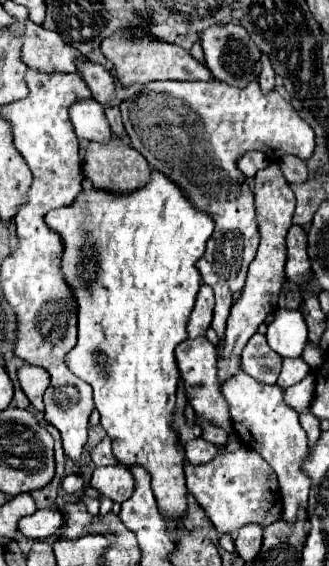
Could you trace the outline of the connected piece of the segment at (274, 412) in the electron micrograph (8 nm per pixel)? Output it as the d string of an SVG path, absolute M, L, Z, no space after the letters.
M240 370L232 380L226 380L222 384L222 394L230 404L232 424L242 446L256 450L274 468L284 502L282 520L292 524L294 520L298 520L298 510L300 508L306 510L308 490L310 490L310 480L300 470L300 464L308 452L308 444L306 444L306 432L298 422L296 410L286 406L282 388L278 388L276 384L272 386L260 384L254 378L250 378L244 370Z

